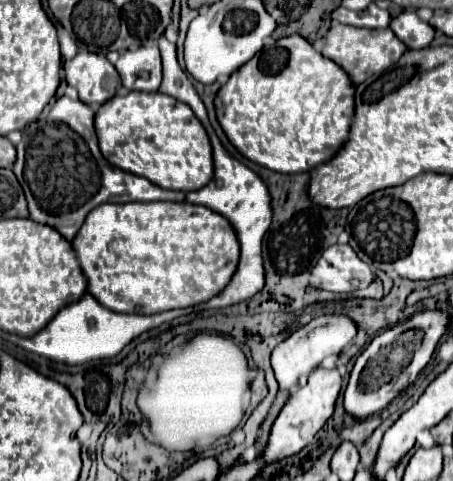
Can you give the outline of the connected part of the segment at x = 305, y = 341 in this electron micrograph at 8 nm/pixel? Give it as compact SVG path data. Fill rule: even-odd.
M330 314L310 320L306 326L296 330L288 340L278 344L272 352L272 368L276 372L276 380L280 388L296 386L300 376L308 376L326 356L342 352L354 336L356 336L356 324L348 316Z

